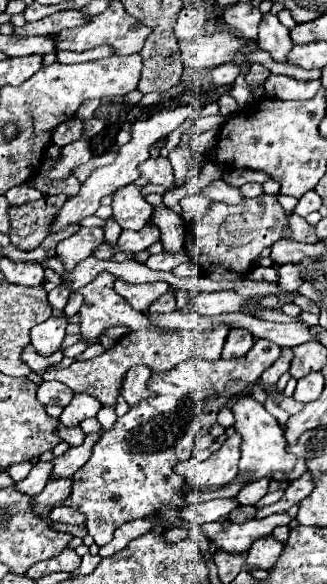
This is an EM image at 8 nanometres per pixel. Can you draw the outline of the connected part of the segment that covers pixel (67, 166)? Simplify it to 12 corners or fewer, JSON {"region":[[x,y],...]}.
{"region":[[87,139],[73,141],[61,149],[61,161],[49,179],[65,177],[73,167],[93,157]]}

